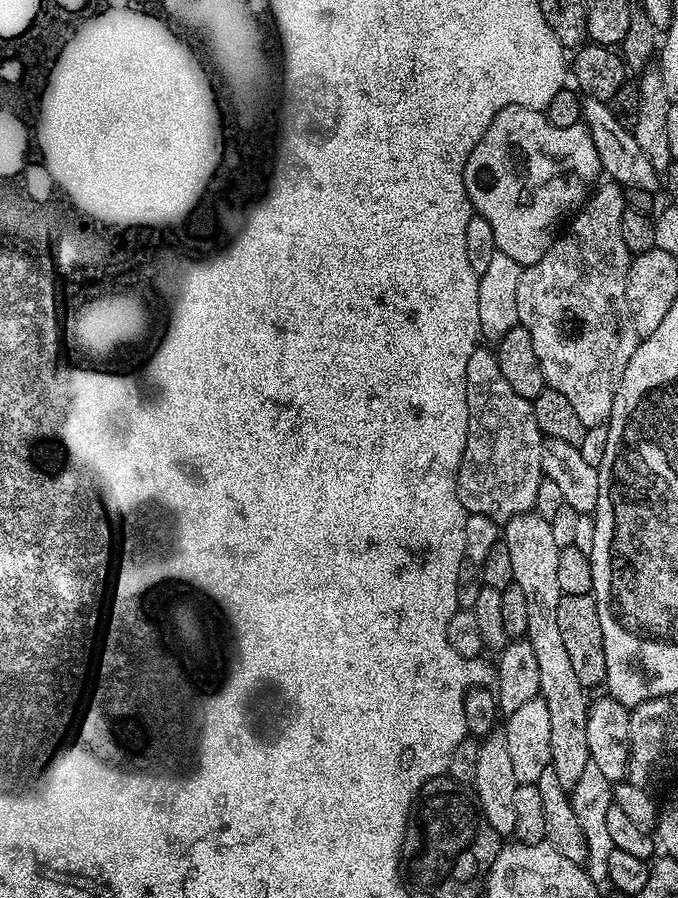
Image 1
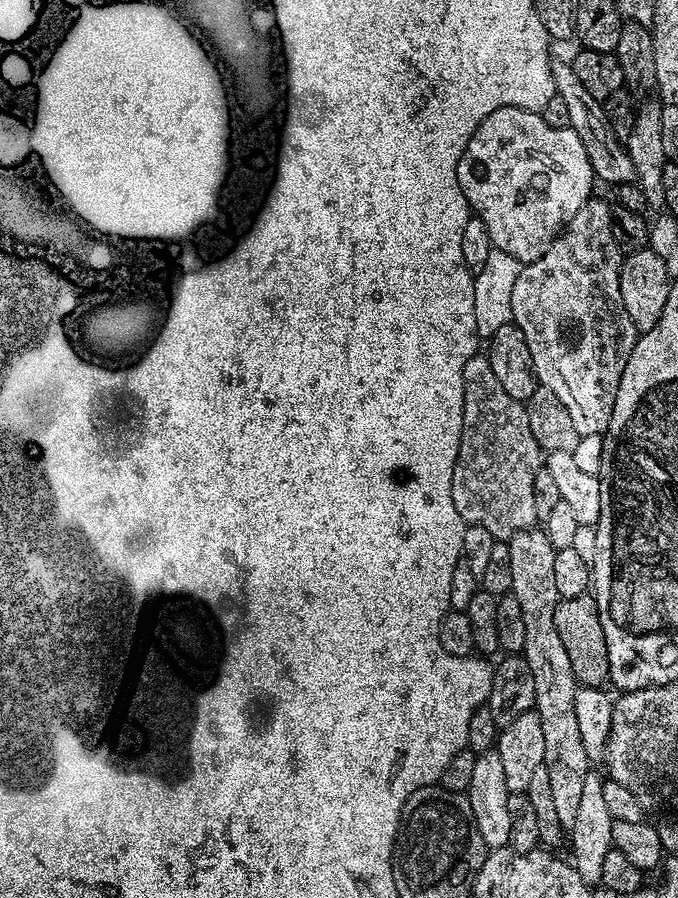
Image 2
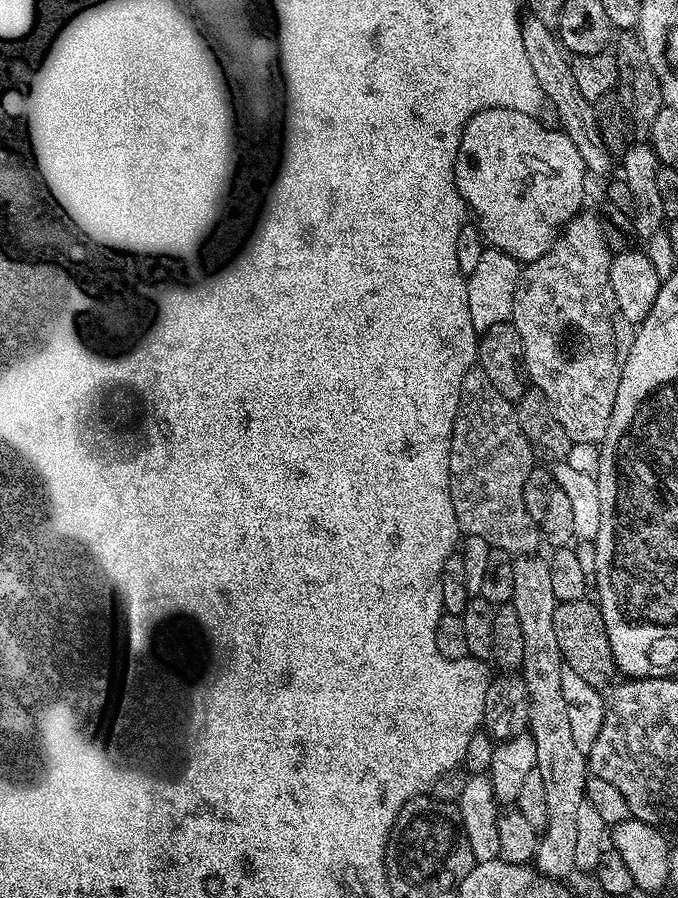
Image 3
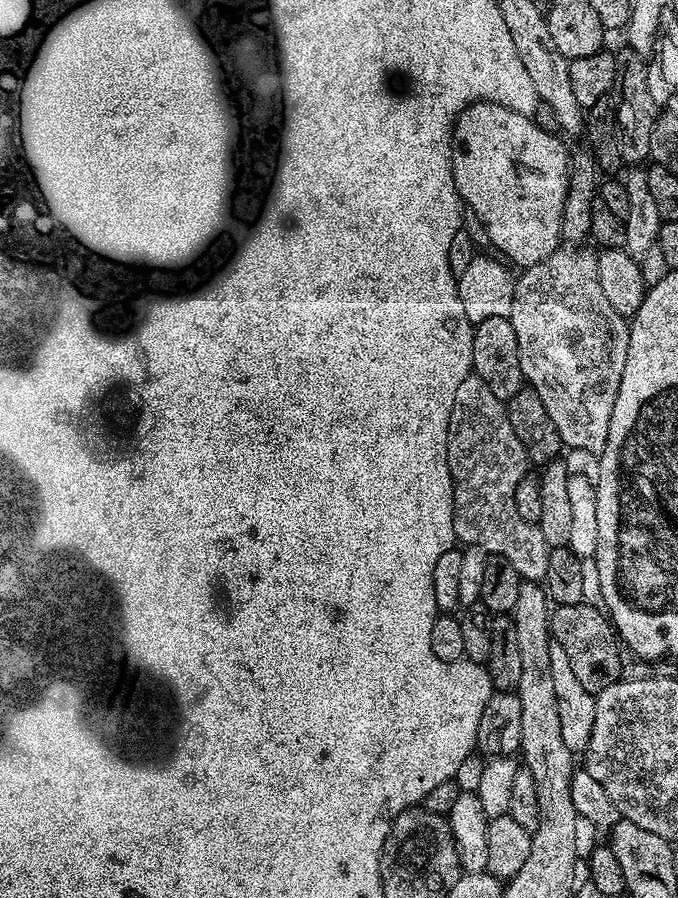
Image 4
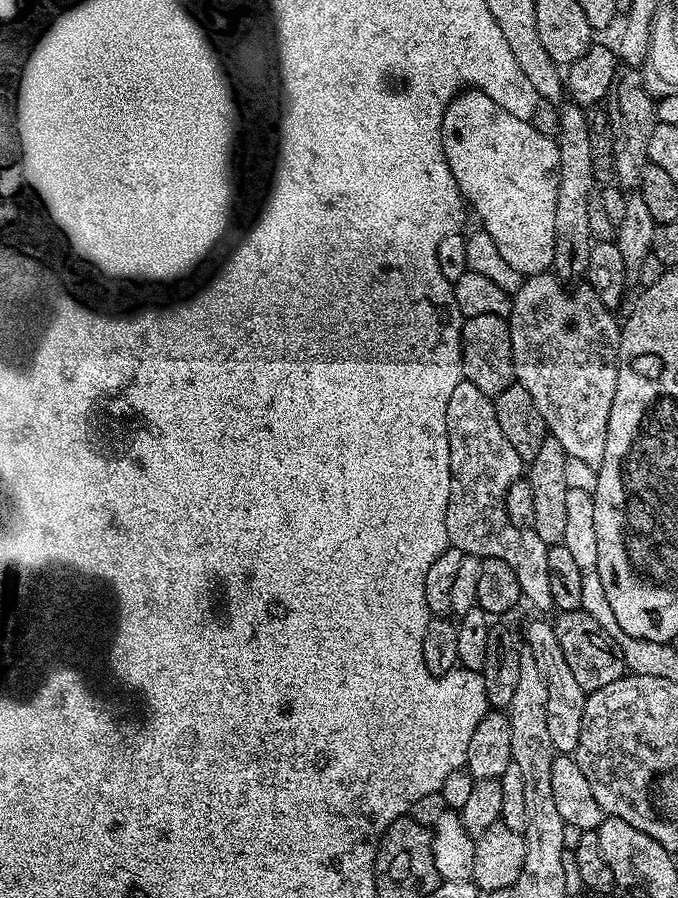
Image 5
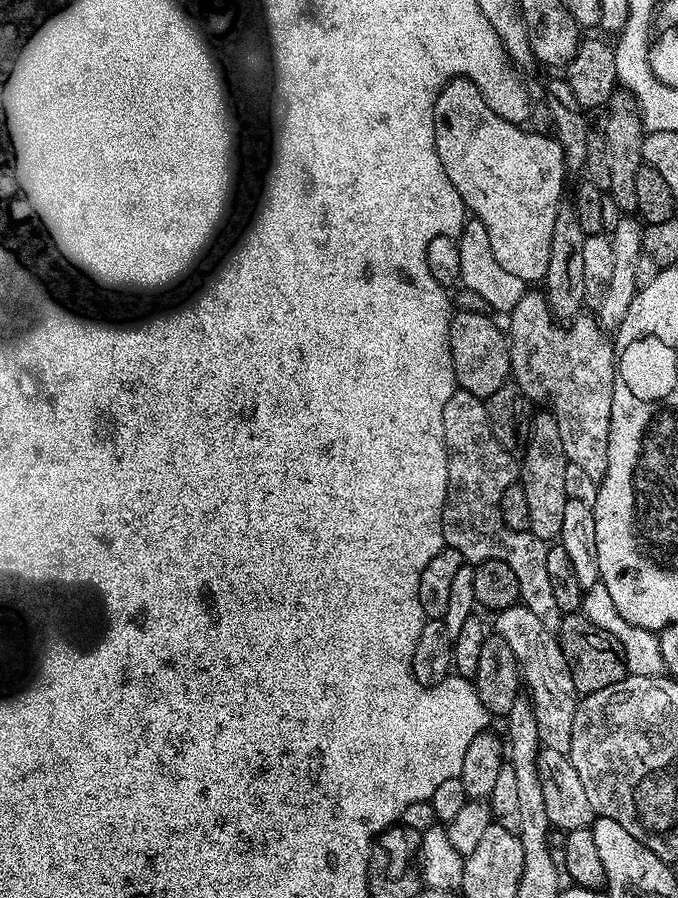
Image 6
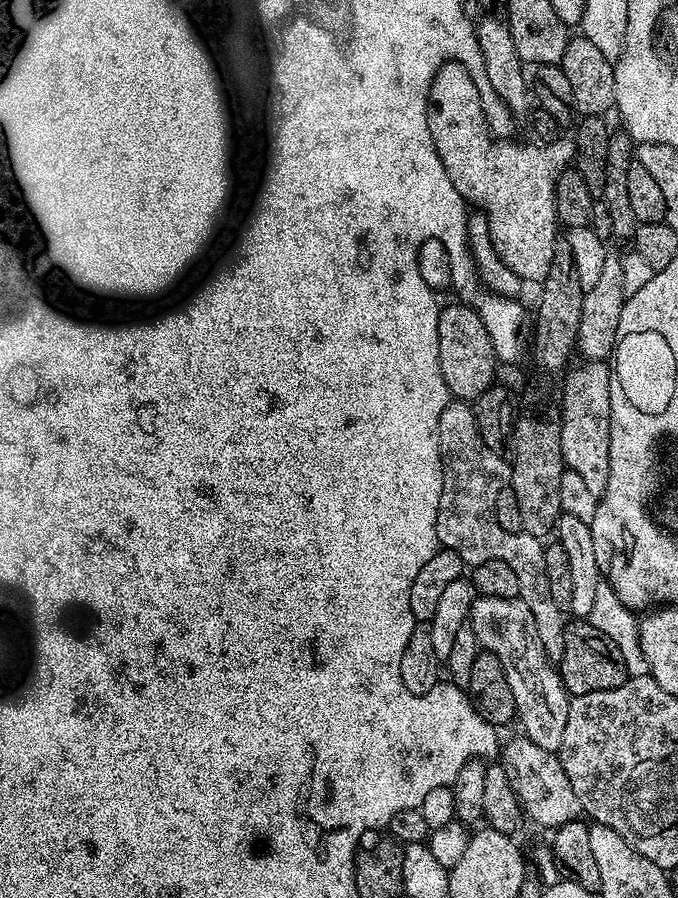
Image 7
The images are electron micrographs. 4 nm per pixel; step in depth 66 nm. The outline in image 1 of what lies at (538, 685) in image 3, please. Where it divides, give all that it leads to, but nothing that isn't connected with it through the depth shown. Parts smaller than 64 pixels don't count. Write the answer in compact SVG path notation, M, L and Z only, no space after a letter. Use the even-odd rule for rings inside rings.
M535 510L523 512L508 520L502 528L502 538L510 549L510 559L514 566L512 583L519 586L526 597L528 617L528 645L534 650L534 659L538 661L539 699L546 702L550 710L550 758L558 782L571 790L582 770L590 761L586 742L586 722L588 721L589 697L582 682L574 675L574 665L570 663L570 654L562 646L562 630L558 630L558 602L561 598L558 586L558 554L560 547L554 542L554 533L550 530L550 520L542 518Z

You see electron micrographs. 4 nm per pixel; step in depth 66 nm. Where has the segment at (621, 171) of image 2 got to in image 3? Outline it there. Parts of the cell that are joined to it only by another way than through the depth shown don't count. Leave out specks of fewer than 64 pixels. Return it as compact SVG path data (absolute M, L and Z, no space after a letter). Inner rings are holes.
M528 18L522 23L522 42L526 46L526 58L530 58L530 66L534 69L533 76L538 78L543 99L554 102L554 106L558 106L558 118L562 118L562 130L570 138L570 142L574 142L578 154L582 154L585 169L591 175L593 172L596 176L607 177L609 175L607 172L611 170L614 163L612 151L606 146L600 133L593 101L584 100L578 90L578 82L574 82L569 57L557 33L535 18Z

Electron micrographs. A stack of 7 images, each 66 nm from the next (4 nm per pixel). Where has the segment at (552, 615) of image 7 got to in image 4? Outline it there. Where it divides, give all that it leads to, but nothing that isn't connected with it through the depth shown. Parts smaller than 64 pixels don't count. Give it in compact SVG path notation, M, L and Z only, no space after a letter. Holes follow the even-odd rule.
M475 374L462 378L462 382L454 394L454 406L450 410L450 422L448 423L448 465L450 466L450 474L452 475L452 521L454 522L454 534L457 541L464 546L476 544L486 553L506 558L506 562L510 562L510 566L514 566L514 570L518 570L521 581L543 581L550 551L548 543L546 542L546 538L542 538L540 525L526 522L517 514L516 507L514 506L514 490L518 486L518 482L522 482L522 478L529 475L530 472L528 451L522 446L522 442L518 442L518 434L514 434L514 426L510 426L510 418L508 417L505 401L499 400L494 394L494 390L490 390L490 386L486 386L486 382L482 382L482 378L478 378Z

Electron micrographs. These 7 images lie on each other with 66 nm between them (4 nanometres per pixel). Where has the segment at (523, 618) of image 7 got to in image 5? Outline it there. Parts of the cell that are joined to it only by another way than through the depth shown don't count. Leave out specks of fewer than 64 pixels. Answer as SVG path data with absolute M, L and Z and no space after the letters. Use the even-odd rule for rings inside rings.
M532 620L522 632L522 640L527 651L538 662L540 673L544 675L548 697L546 698L546 726L550 729L550 742L553 749L560 754L575 753L578 746L578 734L582 734L582 710L586 694L582 686L578 686L570 666L566 666L566 658L562 655L562 646L558 646L555 627L544 620Z

